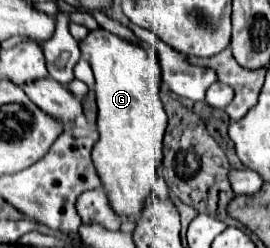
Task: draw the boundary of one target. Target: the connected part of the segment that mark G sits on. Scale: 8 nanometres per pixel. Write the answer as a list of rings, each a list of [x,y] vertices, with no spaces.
[[[104,29],[90,31],[78,47],[96,77],[100,137],[94,143],[92,161],[112,211],[136,223],[152,195],[152,177],[162,165],[162,137],[168,123],[160,103],[158,55],[154,49],[146,51]]]

